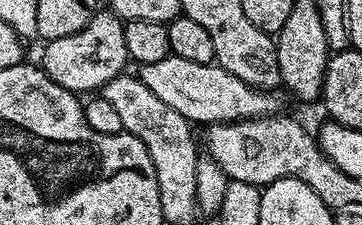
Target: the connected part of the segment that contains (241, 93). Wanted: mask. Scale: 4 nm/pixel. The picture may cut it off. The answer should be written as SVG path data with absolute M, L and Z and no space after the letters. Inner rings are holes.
M170 54L159 62L140 65L139 79L145 83L147 90L151 90L151 94L155 94L162 102L167 102L171 110L179 110L179 114L183 114L183 118L194 125L232 124L234 120L253 120L257 116L271 116L282 111L281 100L276 91L252 88L239 78L227 74L227 70L223 70L216 62L200 64Z

